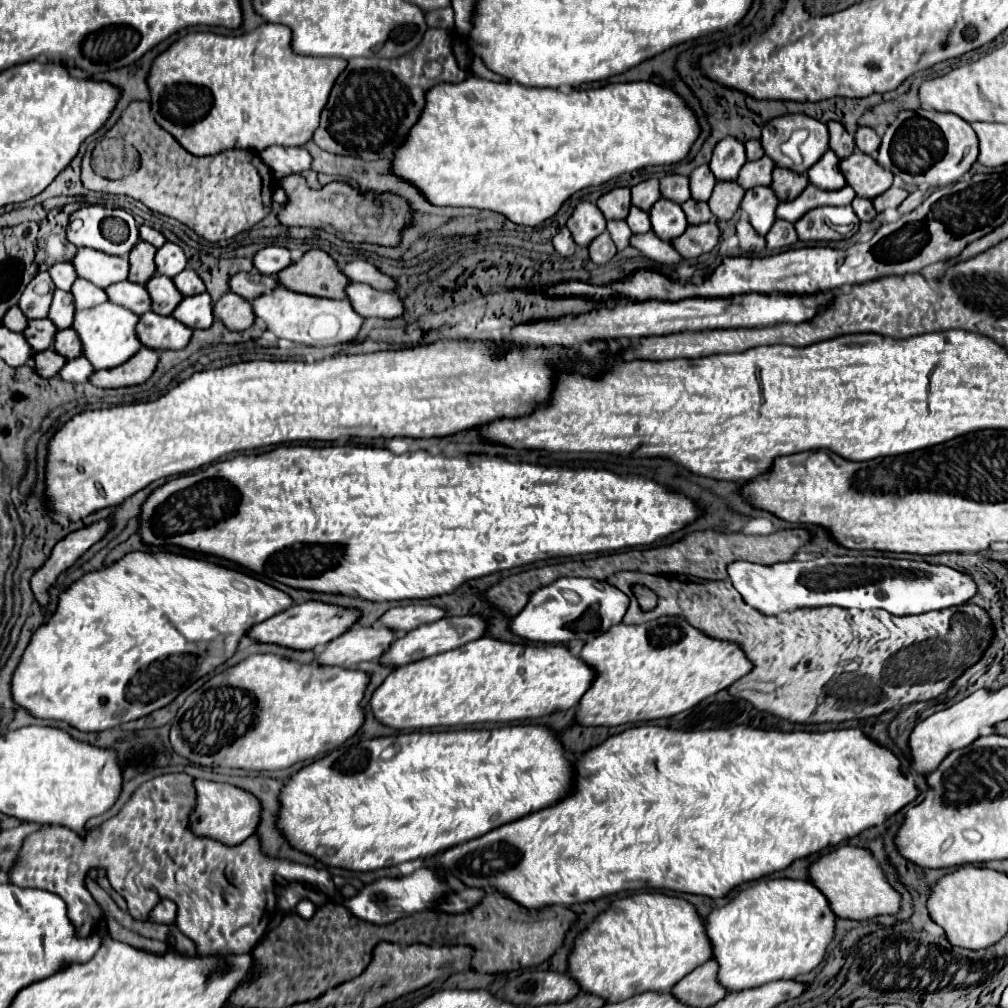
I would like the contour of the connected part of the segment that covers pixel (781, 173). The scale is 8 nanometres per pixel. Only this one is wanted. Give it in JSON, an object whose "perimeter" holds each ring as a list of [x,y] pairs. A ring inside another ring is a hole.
{"perimeter":[[[776,167],[774,173],[772,173],[772,185],[770,187],[776,193],[778,201],[796,199],[804,191],[806,185],[808,185],[808,177],[800,175],[800,173],[794,173],[790,169]]]}

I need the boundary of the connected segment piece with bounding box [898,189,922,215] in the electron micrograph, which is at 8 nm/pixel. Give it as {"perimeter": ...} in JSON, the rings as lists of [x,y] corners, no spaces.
{"perimeter":[[[916,189],[916,191],[912,191],[912,193],[904,199],[904,203],[898,207],[898,211],[904,215],[904,213],[908,213],[908,211],[916,209],[920,203],[922,203],[922,193]]]}

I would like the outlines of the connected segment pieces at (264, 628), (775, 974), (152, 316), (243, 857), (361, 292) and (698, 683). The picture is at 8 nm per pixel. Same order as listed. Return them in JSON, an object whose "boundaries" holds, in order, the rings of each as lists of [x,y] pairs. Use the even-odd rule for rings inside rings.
{"boundaries":[[[[306,601],[302,605],[292,605],[290,609],[282,611],[280,615],[258,623],[256,627],[252,627],[248,631],[250,637],[254,637],[260,643],[278,643],[284,647],[292,647],[292,649],[312,649],[316,645],[326,645],[332,639],[340,637],[340,633],[348,631],[350,627],[354,627],[360,621],[362,613],[354,607],[340,607],[340,605],[332,605],[332,603],[324,603],[324,601]]],[[[762,879],[760,883],[740,891],[728,905],[712,911],[706,919],[706,933],[714,947],[714,959],[720,963],[718,979],[730,991],[754,989],[762,983],[778,979],[794,979],[796,975],[810,973],[826,959],[828,945],[836,935],[836,913],[832,911],[828,897],[822,895],[812,881],[806,879]]],[[[146,313],[140,315],[136,333],[146,347],[164,351],[164,349],[184,349],[190,343],[194,329],[184,327],[174,317],[160,317],[156,313]]],[[[188,773],[160,775],[140,785],[116,817],[104,821],[98,827],[92,827],[84,839],[80,839],[68,827],[46,827],[44,831],[30,835],[20,851],[20,863],[16,863],[12,869],[12,883],[18,887],[36,887],[58,893],[68,905],[68,917],[84,937],[90,935],[90,919],[94,917],[94,911],[88,907],[88,889],[84,887],[84,877],[92,867],[106,869],[112,887],[126,897],[128,911],[134,919],[148,921],[150,911],[162,899],[172,899],[178,905],[178,929],[184,931],[184,935],[188,935],[192,941],[196,941],[200,955],[246,953],[256,947],[276,913],[276,877],[300,881],[316,891],[322,891],[324,895],[328,895],[328,899],[336,899],[336,885],[328,869],[316,869],[312,865],[300,865],[288,859],[270,857],[262,851],[260,837],[256,835],[238,845],[224,845],[218,839],[194,835],[194,831],[190,829],[190,815],[194,811],[194,805],[194,777],[190,777]],[[118,839],[122,839],[124,843],[114,847],[114,841]]],[[[350,283],[346,287],[348,301],[354,311],[362,317],[380,317],[380,319],[398,319],[406,313],[402,299],[396,293],[378,291],[366,283]]],[[[660,617],[644,625],[618,623],[586,643],[580,657],[592,663],[598,677],[582,697],[576,721],[606,727],[672,717],[752,671],[752,661],[738,643],[712,639],[680,617]]]]}

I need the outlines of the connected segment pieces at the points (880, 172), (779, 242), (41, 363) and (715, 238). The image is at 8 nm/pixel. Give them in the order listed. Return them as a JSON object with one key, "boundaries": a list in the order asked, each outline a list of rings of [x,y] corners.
{"boundaries":[[[[854,151],[850,157],[840,161],[840,171],[846,177],[846,183],[856,191],[858,197],[874,199],[884,193],[890,185],[894,175],[880,167],[872,157],[864,155],[862,151]]],[[[776,219],[776,223],[772,225],[772,229],[766,235],[768,249],[782,249],[782,247],[788,247],[796,241],[798,241],[798,235],[794,231],[794,225],[788,221],[780,221],[780,219]]],[[[52,349],[36,353],[34,361],[36,361],[36,371],[42,377],[56,377],[60,373],[60,367],[64,367],[66,363],[66,359],[62,355],[56,355],[56,351]]],[[[712,219],[702,225],[688,225],[688,229],[680,237],[676,237],[672,245],[684,259],[694,259],[700,257],[702,253],[712,251],[718,245],[720,235],[722,235],[720,227]]]]}

